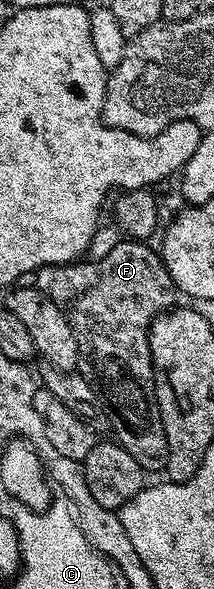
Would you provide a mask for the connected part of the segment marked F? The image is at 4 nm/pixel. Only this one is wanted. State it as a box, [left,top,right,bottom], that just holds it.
[35,240,179,472]

